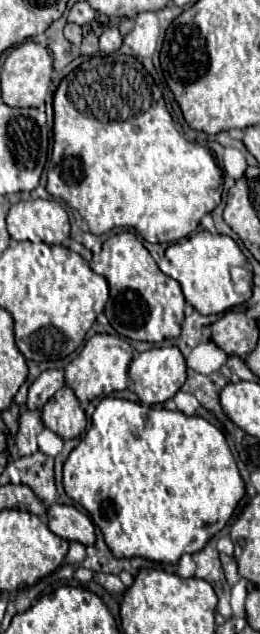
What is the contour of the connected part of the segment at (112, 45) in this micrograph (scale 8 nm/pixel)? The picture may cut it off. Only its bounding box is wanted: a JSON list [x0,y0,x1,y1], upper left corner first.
[100,28,122,54]

